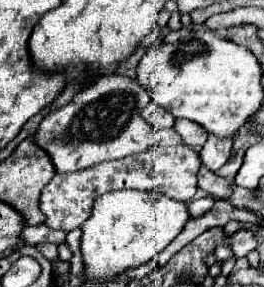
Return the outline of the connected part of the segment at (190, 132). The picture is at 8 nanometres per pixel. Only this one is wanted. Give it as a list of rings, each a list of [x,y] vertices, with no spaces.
[[[177,119],[173,129],[181,135],[183,143],[189,147],[197,147],[197,145],[203,145],[207,141],[207,131],[189,119]]]

